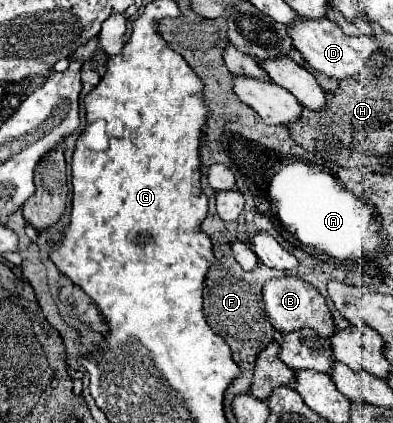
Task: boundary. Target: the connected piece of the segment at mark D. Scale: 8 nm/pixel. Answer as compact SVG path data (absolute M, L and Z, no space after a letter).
M298 18L298 22L288 26L288 34L294 40L294 48L302 52L302 56L314 70L318 70L330 78L336 78L336 80L352 78L364 66L366 58L376 50L374 40L370 40L366 36L346 36L340 30L340 26L330 22L328 18L322 18L322 20Z

